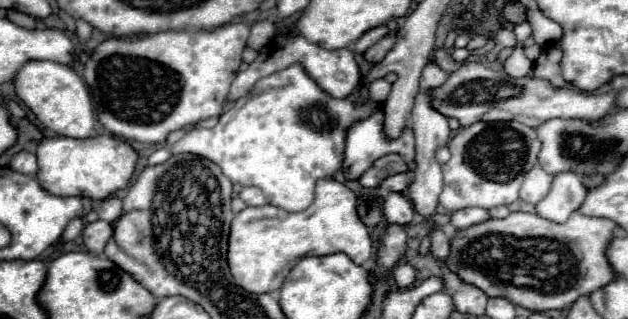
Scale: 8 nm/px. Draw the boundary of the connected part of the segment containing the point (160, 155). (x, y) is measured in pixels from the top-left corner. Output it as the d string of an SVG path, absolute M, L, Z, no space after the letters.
M159 147L159 149L155 149L155 151L149 155L147 165L159 165L159 163L165 163L169 157L171 157L169 149L167 149L167 147Z

